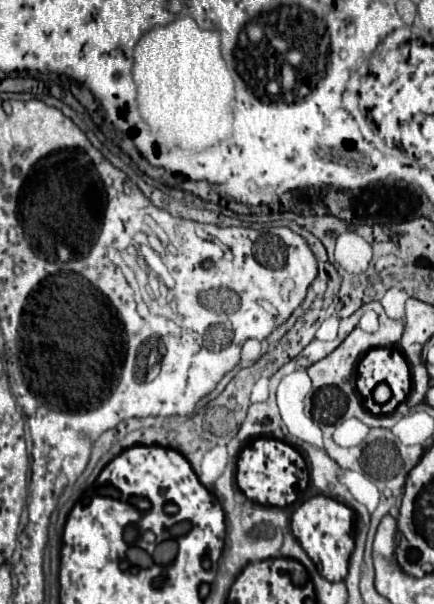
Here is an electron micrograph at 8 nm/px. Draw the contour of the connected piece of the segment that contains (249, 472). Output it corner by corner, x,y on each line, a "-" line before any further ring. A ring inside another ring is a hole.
256,437
246,441
236,459
236,483
240,491
248,499
266,507
286,507
298,499
304,485
308,485
308,479
308,467
300,451
290,443
274,437

